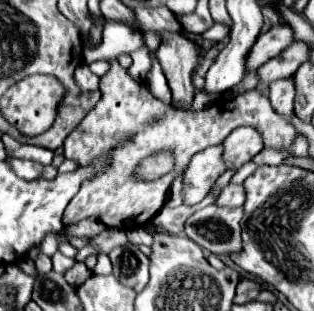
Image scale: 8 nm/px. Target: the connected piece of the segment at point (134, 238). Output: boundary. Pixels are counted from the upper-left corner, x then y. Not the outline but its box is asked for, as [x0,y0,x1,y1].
[126,227,152,245]

